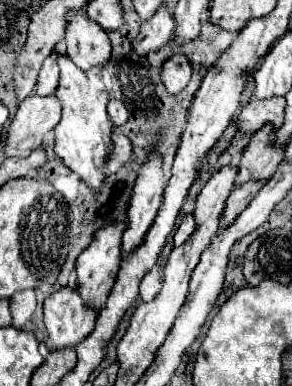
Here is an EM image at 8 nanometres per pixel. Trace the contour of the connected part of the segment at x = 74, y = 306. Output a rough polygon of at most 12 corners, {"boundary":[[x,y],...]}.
{"boundary":[[75,287],[43,303],[47,349],[75,347],[95,327]]}

